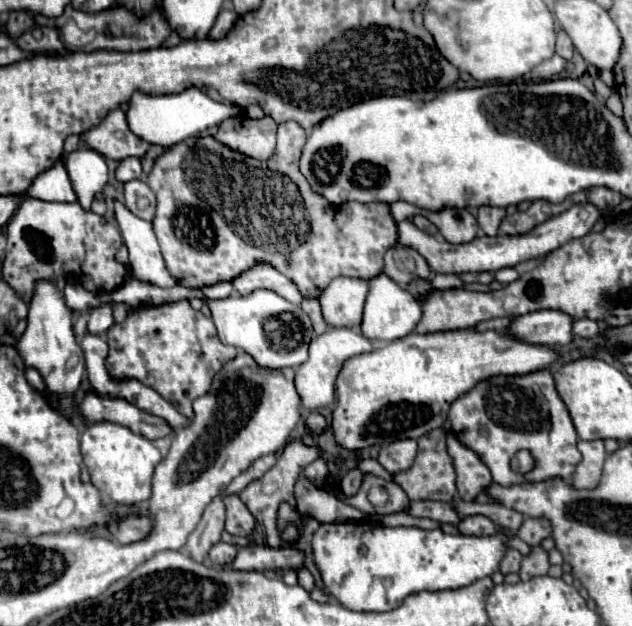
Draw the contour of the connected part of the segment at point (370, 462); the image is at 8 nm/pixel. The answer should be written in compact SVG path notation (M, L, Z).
M364 458L364 460L360 460L360 462L358 462L358 468L360 468L362 472L372 472L372 474L384 478L384 480L392 480L392 476L390 476L390 474L380 466L380 462L374 460L374 458Z

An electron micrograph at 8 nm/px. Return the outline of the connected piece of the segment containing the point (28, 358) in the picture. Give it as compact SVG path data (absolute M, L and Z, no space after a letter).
M38 280L28 304L28 328L16 344L26 366L36 368L46 382L46 396L58 394L58 406L64 416L72 416L72 394L78 390L84 374L84 354L74 336L74 312L66 306L62 290L48 280Z

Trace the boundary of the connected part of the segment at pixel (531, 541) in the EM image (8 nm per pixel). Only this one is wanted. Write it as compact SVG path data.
M526 518L520 526L520 530L516 532L516 536L520 540L524 540L528 546L538 546L542 538L550 536L550 526L548 520L542 518Z

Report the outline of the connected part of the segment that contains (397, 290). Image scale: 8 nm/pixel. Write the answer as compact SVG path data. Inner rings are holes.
M378 274L376 278L368 280L364 322L360 326L366 338L380 342L392 342L396 338L404 338L414 332L420 318L422 318L422 302L416 296L412 296L408 290L400 288L392 278L388 278L386 274Z

